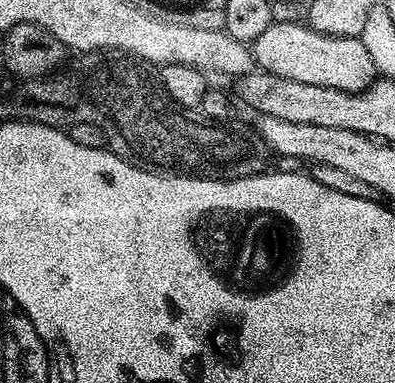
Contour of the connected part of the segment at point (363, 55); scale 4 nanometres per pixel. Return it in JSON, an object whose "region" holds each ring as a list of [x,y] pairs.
{"region":[[[277,21],[250,45],[256,64],[265,73],[282,75],[282,79],[298,79],[298,83],[314,83],[318,87],[334,87],[338,91],[360,93],[377,80],[378,72],[359,37],[335,37],[309,28],[307,24]]]}

